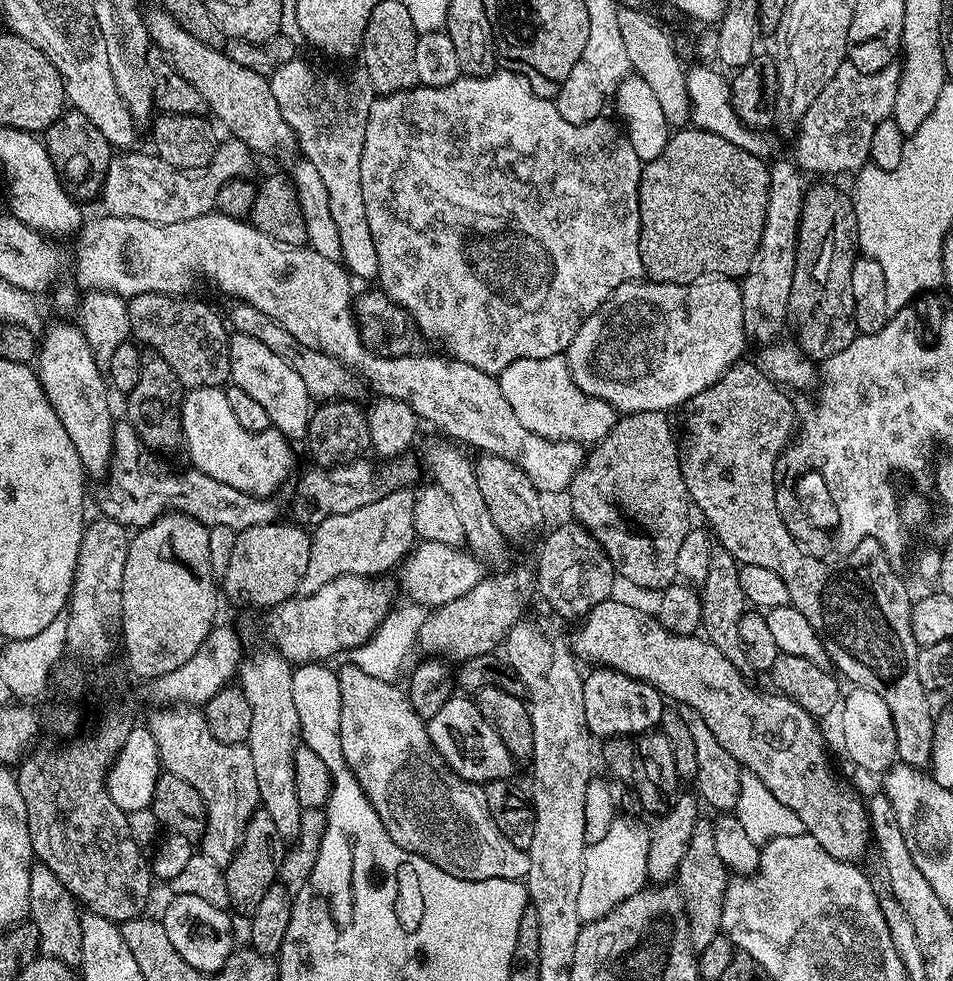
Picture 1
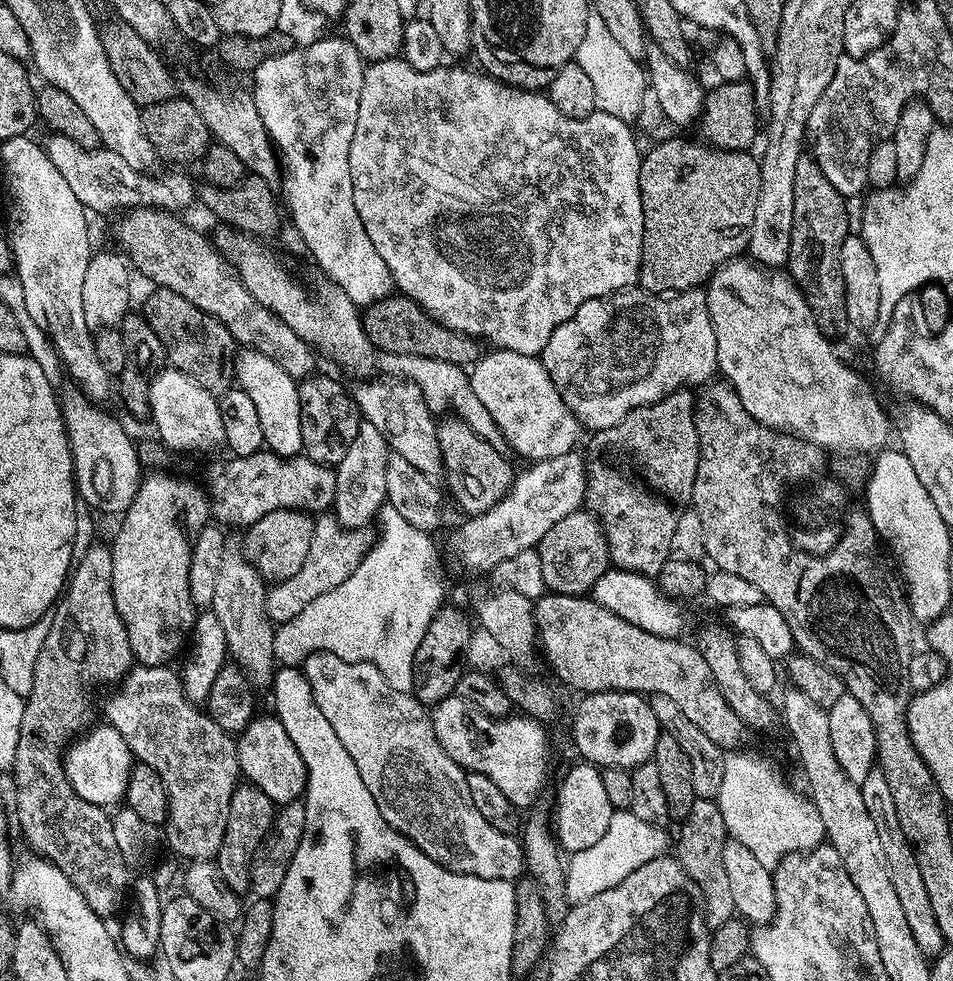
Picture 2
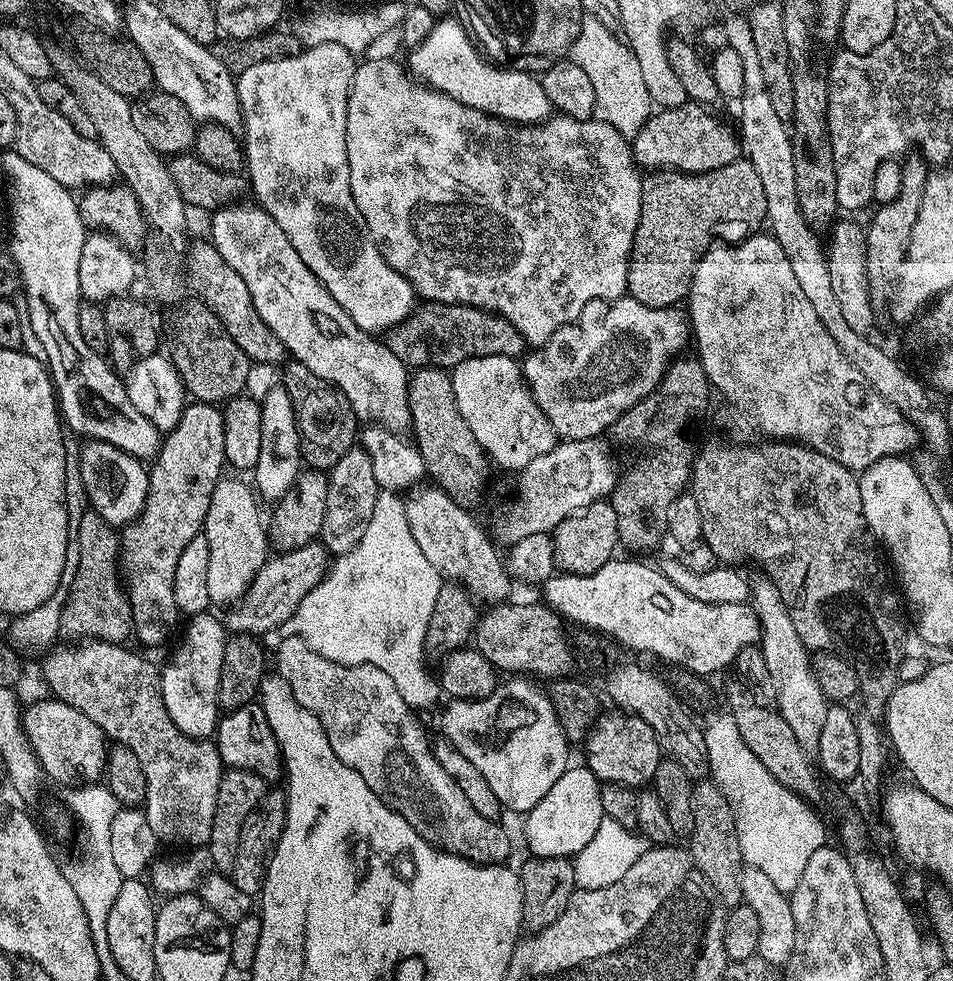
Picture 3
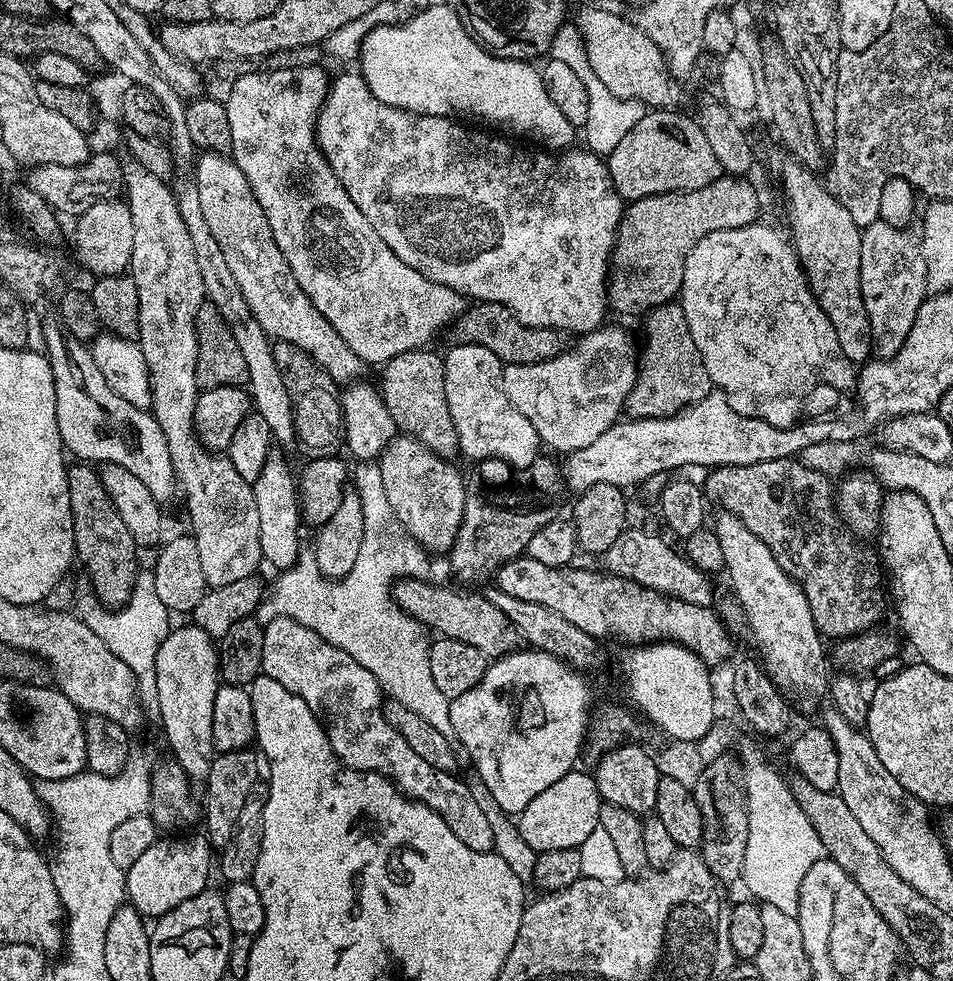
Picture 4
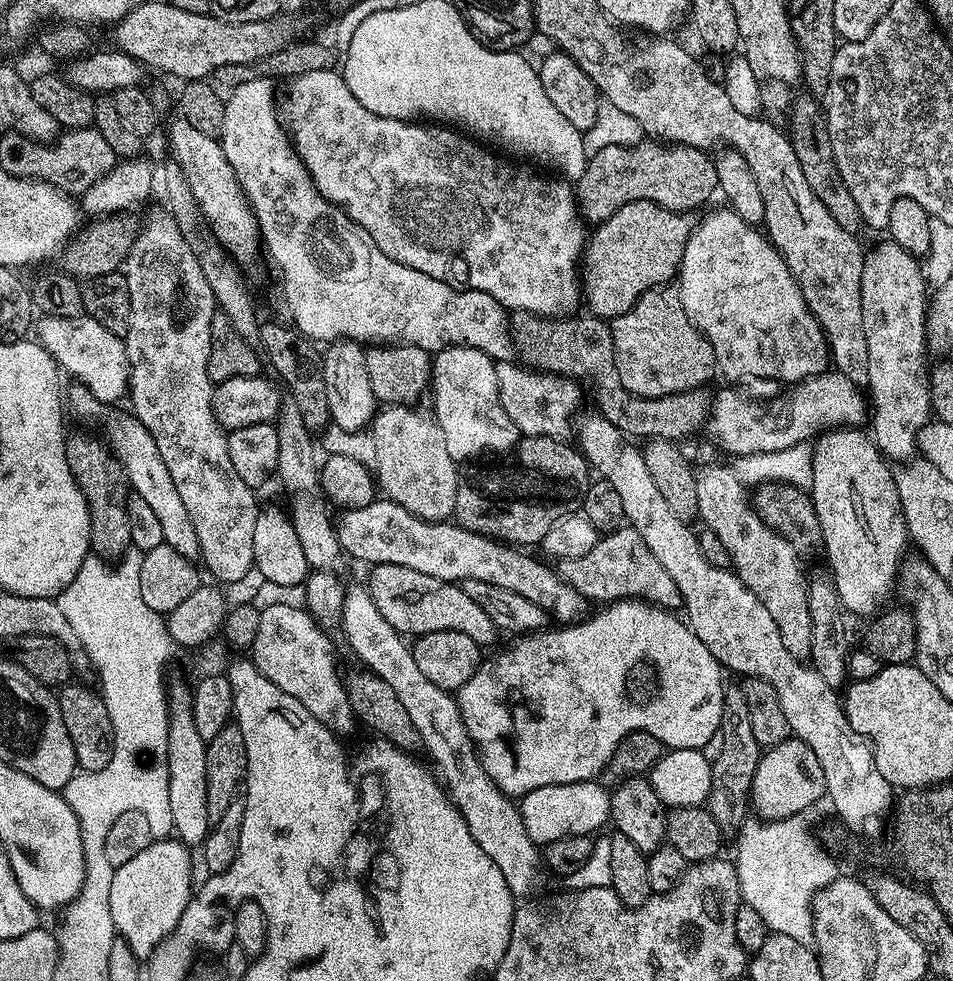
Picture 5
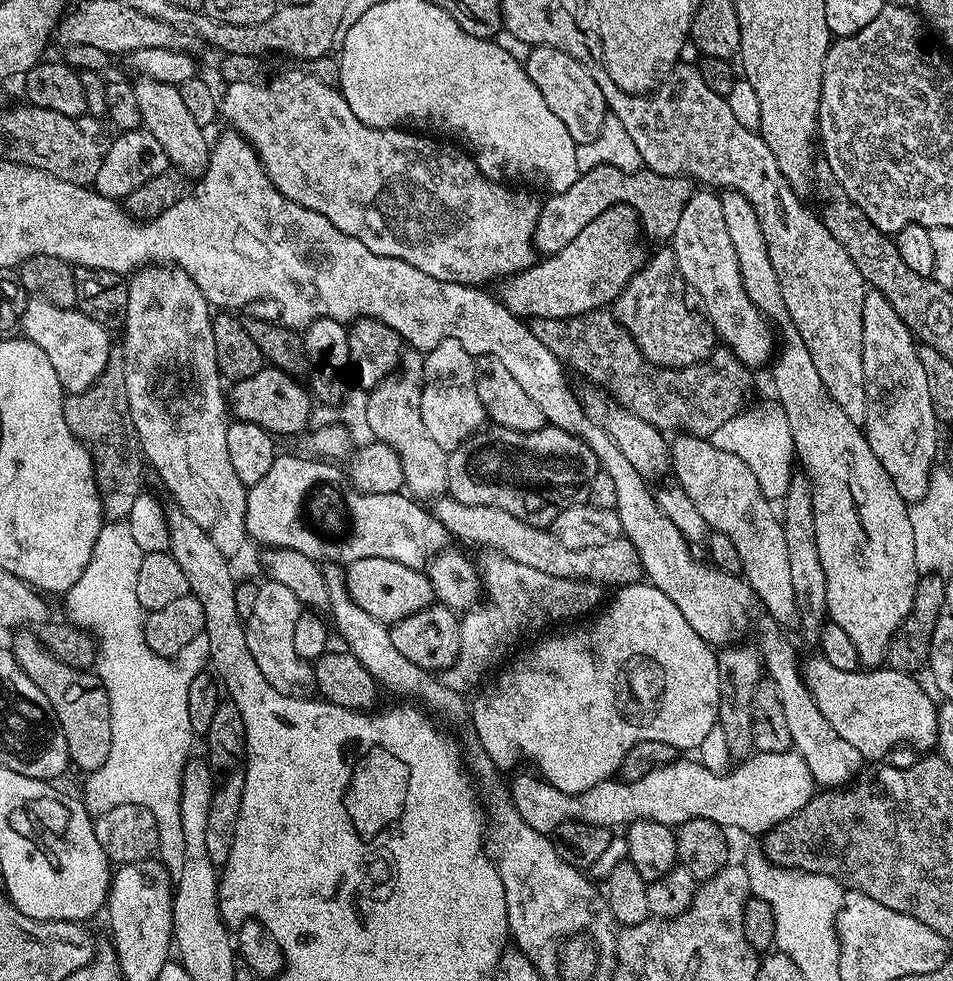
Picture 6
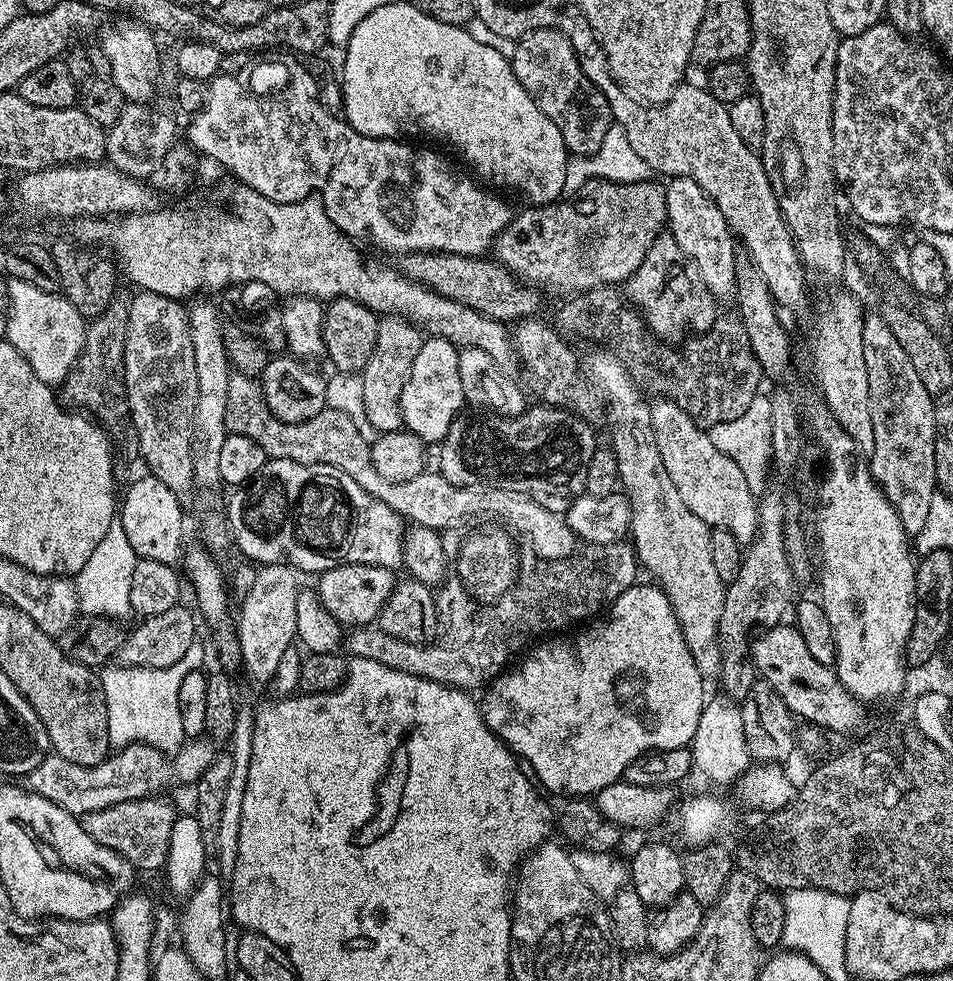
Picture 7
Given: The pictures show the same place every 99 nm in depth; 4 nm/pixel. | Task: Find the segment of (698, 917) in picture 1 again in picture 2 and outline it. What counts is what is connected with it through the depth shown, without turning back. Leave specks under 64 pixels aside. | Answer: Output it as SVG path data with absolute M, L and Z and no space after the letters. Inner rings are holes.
M695 799L693 808L686 818L679 821L680 837L674 840L674 855L680 865L694 878L698 890L702 890L704 916L708 919L709 929L722 926L722 922L733 919L736 907L730 890L730 881L722 862L722 846L730 839L726 822L722 822L722 810L715 800Z

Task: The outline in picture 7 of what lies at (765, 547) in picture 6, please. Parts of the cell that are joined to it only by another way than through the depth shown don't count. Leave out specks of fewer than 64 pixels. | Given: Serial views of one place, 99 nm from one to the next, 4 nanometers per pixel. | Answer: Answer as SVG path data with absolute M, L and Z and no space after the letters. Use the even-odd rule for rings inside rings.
M660 398L652 404L652 425L654 442L658 442L658 454L662 454L662 466L666 466L682 502L686 502L686 506L690 506L690 510L694 510L694 514L698 514L698 518L702 518L702 522L706 522L709 528L730 530L730 534L734 534L741 546L751 544L758 530L758 496L750 490L750 486L746 486L746 478L743 477L742 470L738 470L734 458L726 458L726 454L722 454L722 450L714 446L711 435L696 424L694 418L690 418L690 414L682 410L682 406L672 400Z

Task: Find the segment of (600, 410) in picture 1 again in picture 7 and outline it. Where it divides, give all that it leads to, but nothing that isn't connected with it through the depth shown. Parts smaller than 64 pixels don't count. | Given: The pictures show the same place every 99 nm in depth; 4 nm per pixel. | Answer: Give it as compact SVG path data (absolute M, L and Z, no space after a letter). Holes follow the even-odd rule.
M428 336L418 350L418 358L414 358L414 366L410 366L400 399L403 427L423 440L425 445L432 446L443 440L456 417L461 415L463 408L460 407L465 407L462 378L458 374L459 357L455 344L441 336Z

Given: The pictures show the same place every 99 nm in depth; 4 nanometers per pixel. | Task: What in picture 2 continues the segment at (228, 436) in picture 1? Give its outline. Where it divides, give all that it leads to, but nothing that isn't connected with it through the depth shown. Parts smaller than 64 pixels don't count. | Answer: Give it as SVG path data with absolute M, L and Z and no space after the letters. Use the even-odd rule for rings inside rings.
M168 366L156 373L150 386L148 410L150 420L156 423L159 443L165 449L204 452L207 448L221 447L224 444L219 399L177 368Z

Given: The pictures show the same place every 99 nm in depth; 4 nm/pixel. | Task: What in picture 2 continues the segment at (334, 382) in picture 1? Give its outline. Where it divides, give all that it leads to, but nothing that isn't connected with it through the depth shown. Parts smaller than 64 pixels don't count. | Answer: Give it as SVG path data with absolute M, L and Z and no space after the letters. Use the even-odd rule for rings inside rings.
M134 208L115 217L116 225L112 232L120 243L119 251L135 271L137 268L146 279L153 280L151 283L155 287L174 290L174 294L182 294L186 302L194 302L198 310L218 318L241 349L252 348L266 354L297 382L313 375L317 371L317 353L312 345L298 338L282 318L266 310L266 306L246 290L209 237L207 240L198 229L183 224L180 219L179 215L161 212L157 208Z

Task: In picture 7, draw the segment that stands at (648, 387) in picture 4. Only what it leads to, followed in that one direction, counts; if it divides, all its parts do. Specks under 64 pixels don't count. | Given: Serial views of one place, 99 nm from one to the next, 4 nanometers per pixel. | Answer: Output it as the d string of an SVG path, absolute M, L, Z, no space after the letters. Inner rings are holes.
M663 239L654 242L650 250L646 250L646 258L642 258L642 266L623 285L625 297L641 313L648 323L648 329L662 342L680 342L689 334L699 334L710 330L714 326L718 315L718 297L700 280L696 267L692 263L685 263L686 257L679 248L669 247L668 276L672 280L660 280L664 276L664 243Z

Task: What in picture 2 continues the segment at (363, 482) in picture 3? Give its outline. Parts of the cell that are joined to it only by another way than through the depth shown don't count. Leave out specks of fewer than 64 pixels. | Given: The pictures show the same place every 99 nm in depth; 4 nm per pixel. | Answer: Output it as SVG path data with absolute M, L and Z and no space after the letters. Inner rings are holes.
M361 423L358 435L342 462L335 465L336 494L334 515L336 521L350 528L368 528L388 499L386 494L386 466L390 449L388 440L372 424Z

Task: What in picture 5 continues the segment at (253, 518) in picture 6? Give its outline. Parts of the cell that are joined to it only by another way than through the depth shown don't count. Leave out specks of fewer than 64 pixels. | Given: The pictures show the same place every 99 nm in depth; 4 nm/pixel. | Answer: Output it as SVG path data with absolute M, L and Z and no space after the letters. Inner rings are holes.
M387 498L371 500L361 508L343 509L339 515L335 517L334 523L341 549L356 560L365 560L368 566L410 566L410 570L418 570L418 574L430 574L430 578L453 582L481 580L490 586L502 586L502 590L530 598L530 602L542 606L544 612L555 619L557 616L560 619L557 621L564 626L577 623L589 611L589 601L580 596L574 586L566 583L556 573L555 567L549 563L543 564L546 563L543 559L534 560L524 553L527 551L480 532L461 528L455 522L420 520L410 514L410 510Z

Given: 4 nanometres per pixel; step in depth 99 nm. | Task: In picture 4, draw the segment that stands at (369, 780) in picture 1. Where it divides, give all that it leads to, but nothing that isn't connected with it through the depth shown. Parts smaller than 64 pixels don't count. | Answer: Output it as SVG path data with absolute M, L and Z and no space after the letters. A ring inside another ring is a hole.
M276 616L273 620L267 621L263 629L261 673L274 678L274 682L282 682L282 686L286 686L290 694L302 698L302 702L310 706L312 713L322 721L324 733L328 735L328 744L341 764L347 768L357 768L359 772L382 774L405 796L430 806L430 810L438 813L446 822L446 826L450 826L450 830L458 834L458 839L470 846L470 850L493 851L492 843L495 842L496 836L492 833L492 824L488 821L483 806L472 797L471 790L462 781L455 780L457 777L453 773L434 770L430 762L423 760L415 750L410 750L406 738L402 738L402 734L398 734L398 730L394 730L394 726L386 722L382 707L382 689L370 670L359 665L345 651L325 642L314 630L300 625L290 617Z

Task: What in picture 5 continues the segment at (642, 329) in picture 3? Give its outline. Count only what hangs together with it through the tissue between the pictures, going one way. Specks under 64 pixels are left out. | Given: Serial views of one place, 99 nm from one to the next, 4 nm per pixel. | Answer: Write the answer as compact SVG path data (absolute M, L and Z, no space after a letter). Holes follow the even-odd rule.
M501 360L496 365L500 404L510 414L517 433L524 436L555 436L564 438L573 431L572 415L580 404L581 385L567 376L531 370L512 360Z

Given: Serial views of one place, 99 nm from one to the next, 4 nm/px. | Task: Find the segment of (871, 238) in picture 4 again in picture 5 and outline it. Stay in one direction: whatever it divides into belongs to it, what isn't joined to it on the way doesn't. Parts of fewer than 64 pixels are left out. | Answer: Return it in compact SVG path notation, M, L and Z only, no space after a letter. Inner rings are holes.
M891 242L883 243L865 255L862 266L862 326L866 330L868 355L866 392L870 397L870 435L881 455L889 461L908 462L917 455L916 439L933 415L932 395L928 389L930 364L929 361L924 361L928 340L926 296L924 300L926 272L921 261L902 250L902 246Z

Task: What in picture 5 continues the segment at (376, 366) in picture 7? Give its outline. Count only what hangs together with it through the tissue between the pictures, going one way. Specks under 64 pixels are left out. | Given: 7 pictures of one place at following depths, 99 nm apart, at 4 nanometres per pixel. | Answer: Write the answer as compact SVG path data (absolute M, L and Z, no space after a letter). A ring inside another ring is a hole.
M390 404L372 417L374 479L387 499L410 510L418 519L443 521L456 511L458 464L446 451L446 438L442 438L435 419L416 410L406 404Z

